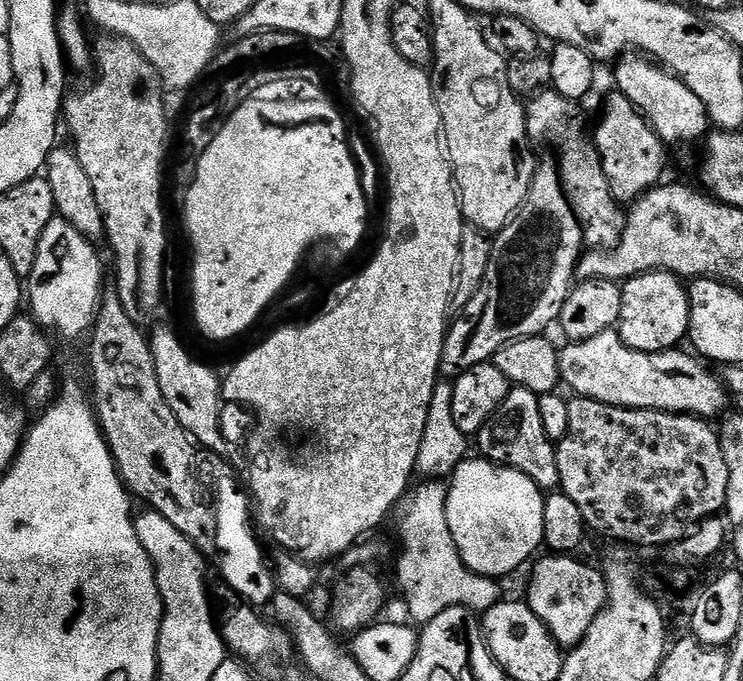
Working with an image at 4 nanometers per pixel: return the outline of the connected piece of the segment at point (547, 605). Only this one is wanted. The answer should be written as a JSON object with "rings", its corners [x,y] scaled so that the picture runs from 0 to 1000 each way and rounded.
{"rings":[[[770,814],[728,815],[715,830],[716,853],[711,858],[708,874],[709,887],[719,902],[724,902],[724,907],[729,907],[740,931],[759,954],[769,954],[783,943],[794,925],[794,913],[799,913],[818,887],[818,856],[813,852],[812,838],[806,833],[795,834],[775,819]]]}

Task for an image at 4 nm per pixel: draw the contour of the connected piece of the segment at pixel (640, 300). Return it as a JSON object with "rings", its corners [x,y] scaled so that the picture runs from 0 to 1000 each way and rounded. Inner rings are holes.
{"rings":[[[869,399],[838,413],[837,461],[832,486],[837,502],[860,517],[898,517],[926,490],[929,449],[926,426],[904,399]],[[917,417],[917,419],[915,419]]]}

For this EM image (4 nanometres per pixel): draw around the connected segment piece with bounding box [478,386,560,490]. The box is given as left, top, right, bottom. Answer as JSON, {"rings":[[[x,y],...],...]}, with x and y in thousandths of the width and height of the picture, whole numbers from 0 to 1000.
{"rings":[[[685,568],[676,596],[649,626],[643,636],[645,668],[677,687],[690,687],[713,702],[729,720],[743,720],[754,709],[748,652],[729,627],[729,608],[724,604],[727,583],[707,570]]]}

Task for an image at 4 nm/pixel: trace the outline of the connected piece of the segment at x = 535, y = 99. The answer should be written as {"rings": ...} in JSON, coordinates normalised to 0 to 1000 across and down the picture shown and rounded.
{"rings":[[[742,132],[720,137],[709,148],[711,203],[717,213],[748,211],[759,200],[759,213],[754,217],[754,266],[759,270],[759,283],[770,298],[773,314],[786,333],[786,351],[798,366],[817,367],[828,364],[840,342],[841,307],[826,291],[821,267],[810,250],[808,222],[795,204],[786,201],[786,185],[781,179],[781,164],[771,148]]]}

